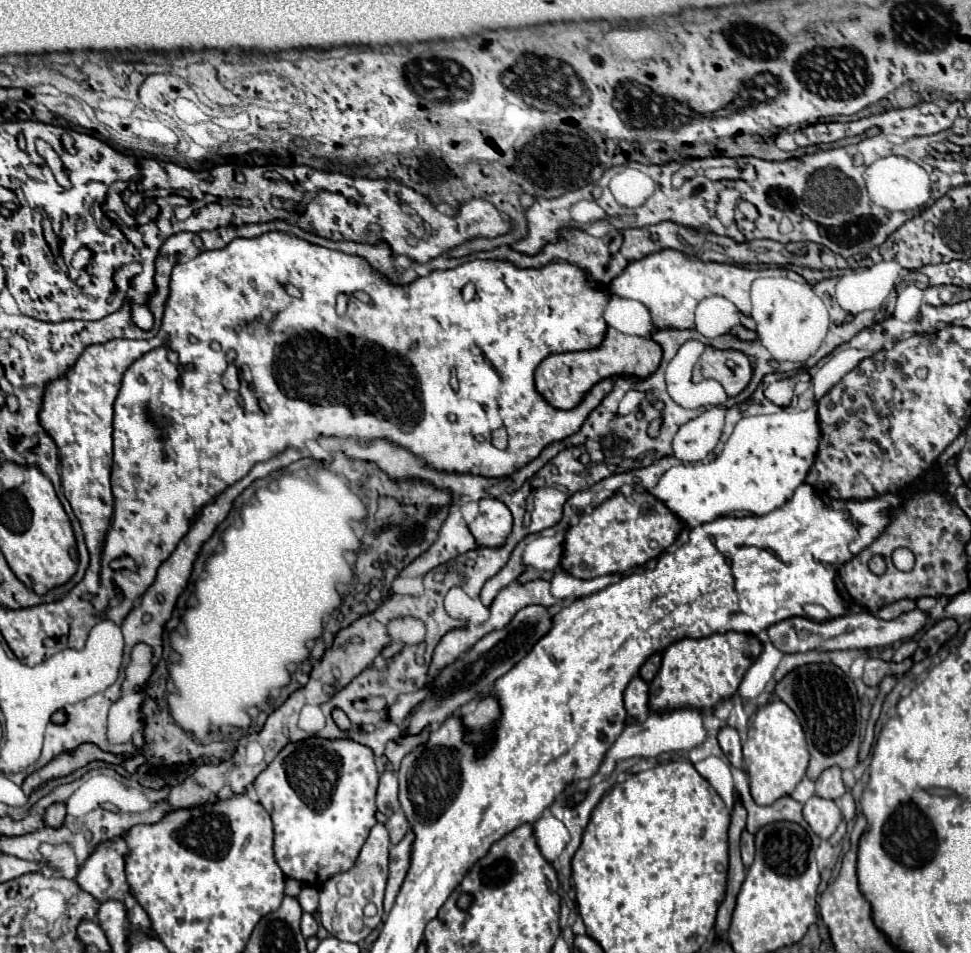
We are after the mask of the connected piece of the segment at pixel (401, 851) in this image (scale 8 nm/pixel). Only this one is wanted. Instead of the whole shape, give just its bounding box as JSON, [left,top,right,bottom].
[383,832,413,914]

